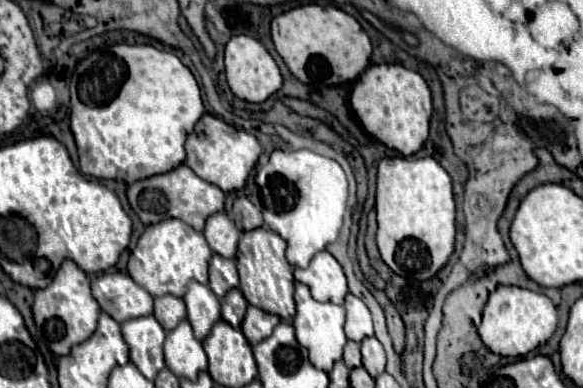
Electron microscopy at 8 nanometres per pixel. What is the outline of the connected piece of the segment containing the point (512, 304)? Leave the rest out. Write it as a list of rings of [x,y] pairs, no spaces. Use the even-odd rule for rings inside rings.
[[[500,285],[496,287],[496,291],[488,295],[478,333],[482,337],[482,343],[492,353],[502,357],[518,357],[534,351],[538,345],[544,345],[556,331],[556,325],[558,325],[558,311],[546,295],[522,287]]]

